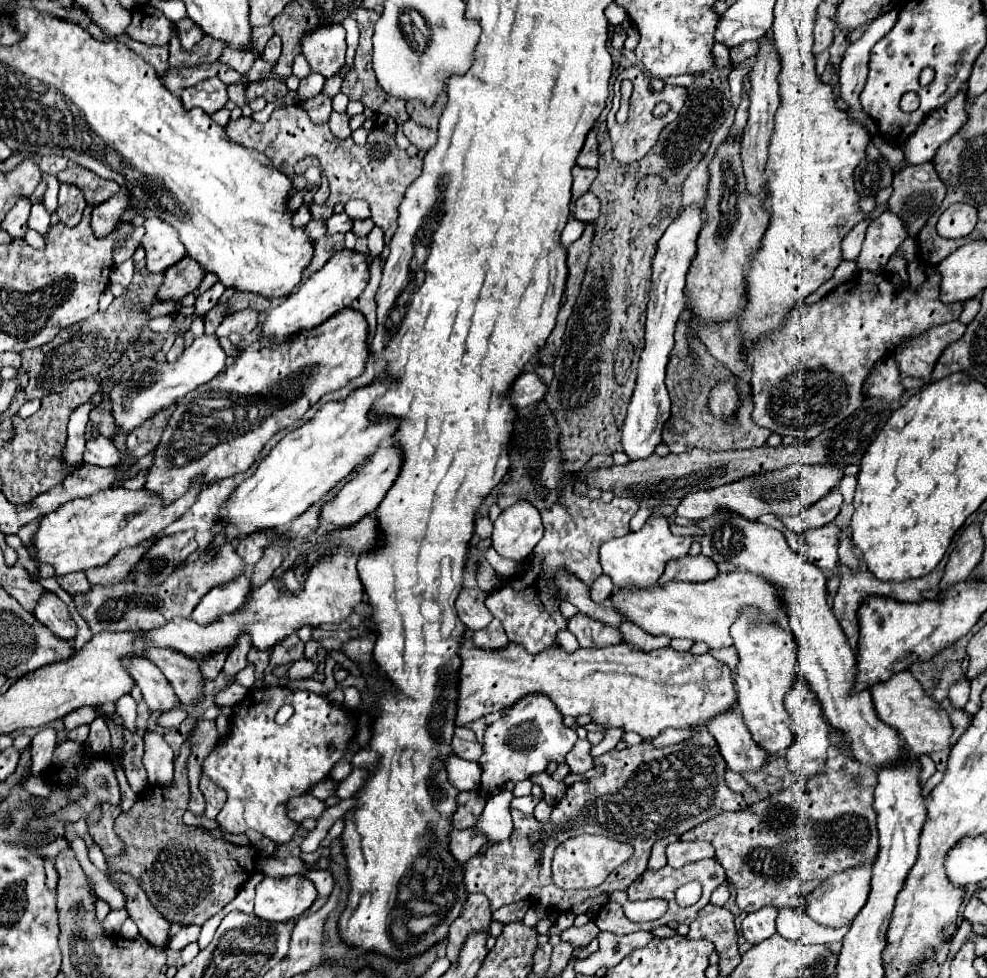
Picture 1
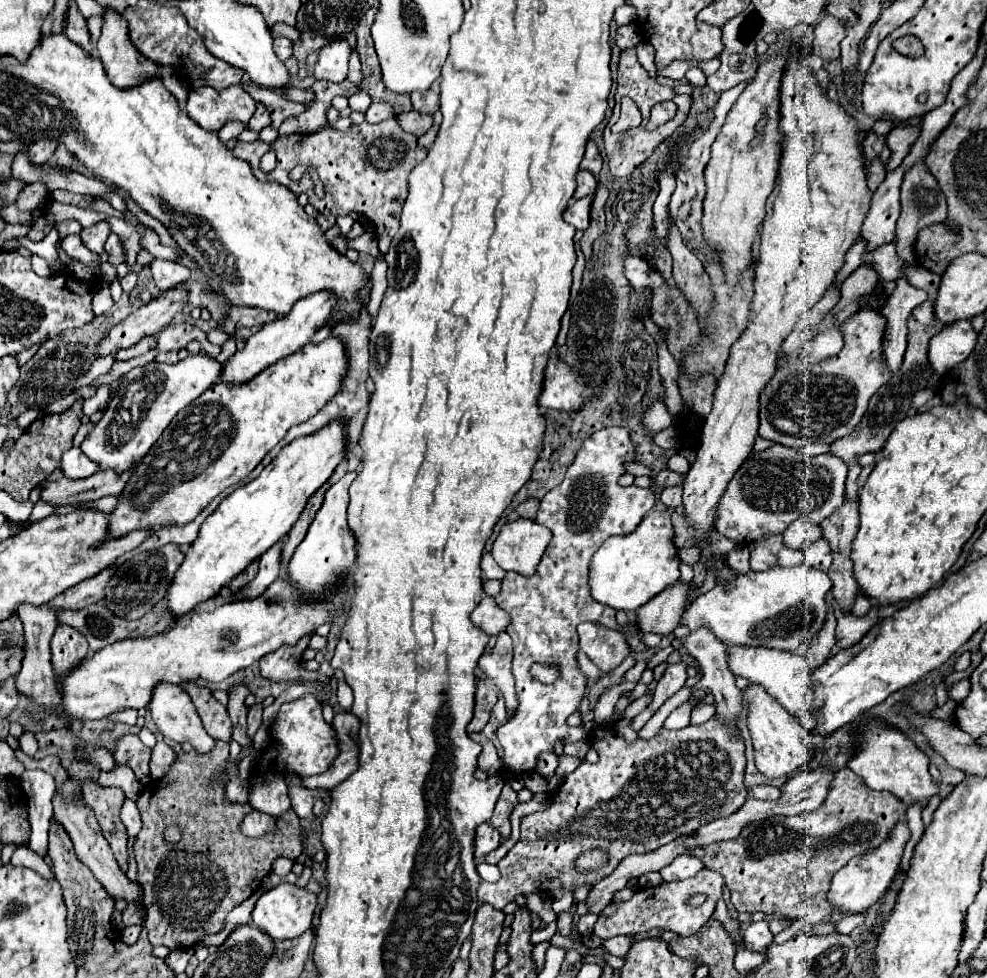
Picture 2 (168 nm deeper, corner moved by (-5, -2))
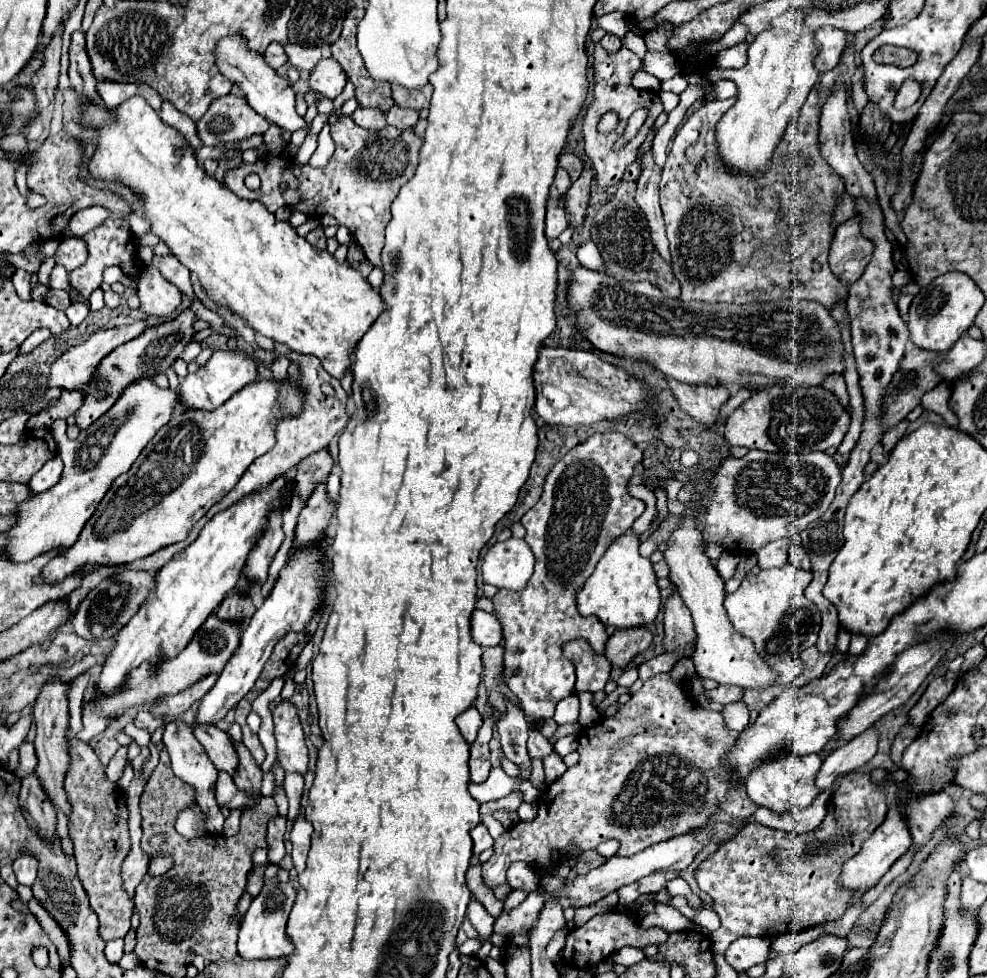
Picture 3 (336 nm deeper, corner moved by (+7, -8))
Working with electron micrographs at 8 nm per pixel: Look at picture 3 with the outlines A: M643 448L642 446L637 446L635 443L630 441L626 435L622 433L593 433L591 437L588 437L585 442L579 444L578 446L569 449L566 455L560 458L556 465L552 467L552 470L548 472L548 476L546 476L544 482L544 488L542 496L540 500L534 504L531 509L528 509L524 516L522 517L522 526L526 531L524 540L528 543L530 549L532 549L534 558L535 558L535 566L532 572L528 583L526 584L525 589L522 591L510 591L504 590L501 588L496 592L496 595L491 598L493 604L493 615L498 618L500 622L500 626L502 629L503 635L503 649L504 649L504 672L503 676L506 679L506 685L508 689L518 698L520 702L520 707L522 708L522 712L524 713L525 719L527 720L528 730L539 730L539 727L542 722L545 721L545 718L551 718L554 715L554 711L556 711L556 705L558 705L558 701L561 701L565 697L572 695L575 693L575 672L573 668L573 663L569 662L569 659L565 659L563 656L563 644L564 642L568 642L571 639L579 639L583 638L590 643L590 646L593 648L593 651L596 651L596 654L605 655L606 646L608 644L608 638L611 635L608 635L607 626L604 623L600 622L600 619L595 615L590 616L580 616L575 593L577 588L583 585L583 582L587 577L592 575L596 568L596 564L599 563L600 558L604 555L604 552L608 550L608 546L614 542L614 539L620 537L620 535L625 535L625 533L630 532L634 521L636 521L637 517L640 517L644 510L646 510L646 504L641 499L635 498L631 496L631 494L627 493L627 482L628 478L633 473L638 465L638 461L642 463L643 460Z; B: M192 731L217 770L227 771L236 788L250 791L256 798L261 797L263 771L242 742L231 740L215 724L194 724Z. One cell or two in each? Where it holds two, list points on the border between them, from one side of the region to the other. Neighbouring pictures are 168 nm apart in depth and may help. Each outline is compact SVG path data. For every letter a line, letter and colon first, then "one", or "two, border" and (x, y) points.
A: one
B: two, border (232, 740), (231, 743), (238, 757), (238, 763), (235, 766), (234, 774), (231, 776)

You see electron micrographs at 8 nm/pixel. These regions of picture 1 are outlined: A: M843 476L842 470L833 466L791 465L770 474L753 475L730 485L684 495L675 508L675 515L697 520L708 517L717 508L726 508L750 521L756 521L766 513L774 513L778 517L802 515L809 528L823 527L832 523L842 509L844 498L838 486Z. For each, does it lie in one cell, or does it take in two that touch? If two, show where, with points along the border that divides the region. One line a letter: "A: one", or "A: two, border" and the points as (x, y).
A: two, border (837, 488), (834, 487), (829, 490), (813, 502), (802, 514)

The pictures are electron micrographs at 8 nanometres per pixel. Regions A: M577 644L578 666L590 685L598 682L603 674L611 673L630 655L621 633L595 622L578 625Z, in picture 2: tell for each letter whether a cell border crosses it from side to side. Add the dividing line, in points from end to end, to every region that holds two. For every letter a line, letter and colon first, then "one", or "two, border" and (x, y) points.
A: two, border (579, 652), (581, 651), (602, 674)

